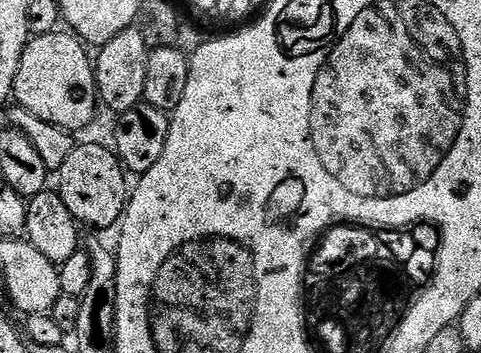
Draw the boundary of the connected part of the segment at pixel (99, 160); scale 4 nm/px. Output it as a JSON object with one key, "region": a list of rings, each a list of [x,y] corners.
{"region":[[[73,144],[66,163],[62,163],[62,167],[58,170],[58,177],[60,177],[60,186],[58,186],[60,198],[62,203],[66,203],[66,208],[70,211],[70,215],[74,215],[76,222],[84,227],[89,225],[92,229],[108,229],[111,225],[112,228],[119,226],[124,211],[128,207],[130,177],[124,166],[120,164],[120,158],[109,146],[107,149],[104,145]]]}

